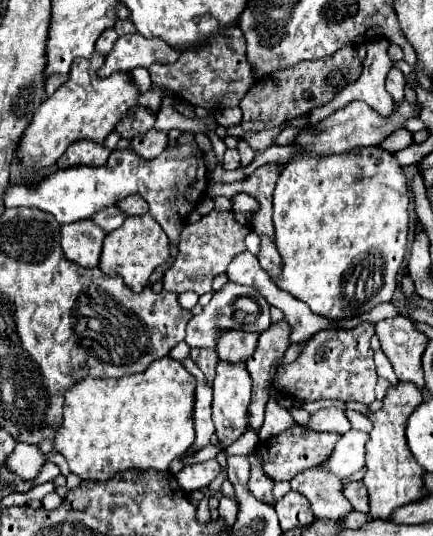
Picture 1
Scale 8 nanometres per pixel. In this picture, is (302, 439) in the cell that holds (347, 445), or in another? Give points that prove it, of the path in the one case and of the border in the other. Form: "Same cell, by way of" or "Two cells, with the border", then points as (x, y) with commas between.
Two cells, with the border (314, 468), (314, 466), (318, 465), (318, 462), (325, 461), (325, 458), (331, 454), (341, 435)

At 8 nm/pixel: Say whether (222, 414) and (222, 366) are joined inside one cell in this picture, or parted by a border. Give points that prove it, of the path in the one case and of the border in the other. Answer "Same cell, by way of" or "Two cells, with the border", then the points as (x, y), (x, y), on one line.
Same cell, by way of (217, 413)

